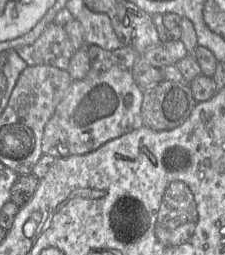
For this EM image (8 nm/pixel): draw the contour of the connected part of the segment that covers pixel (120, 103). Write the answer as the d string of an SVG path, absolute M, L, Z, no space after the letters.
M101 62L91 65L88 74L81 80L74 80L56 106L54 114L44 128L42 152L58 158L82 155L92 152L106 142L128 132L143 127L141 105L144 90L135 82L131 70L122 69L112 62Z

